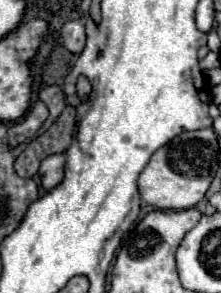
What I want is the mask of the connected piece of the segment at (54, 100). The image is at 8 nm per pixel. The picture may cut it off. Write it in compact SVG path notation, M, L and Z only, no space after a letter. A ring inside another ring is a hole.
M48 86L40 92L40 100L48 106L50 110L50 122L54 122L60 112L66 108L66 102L64 102L64 92L58 88L58 86Z

